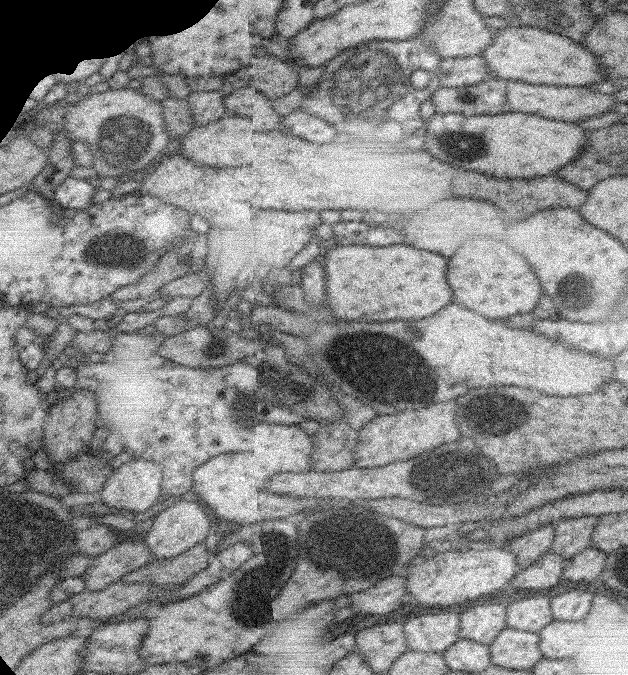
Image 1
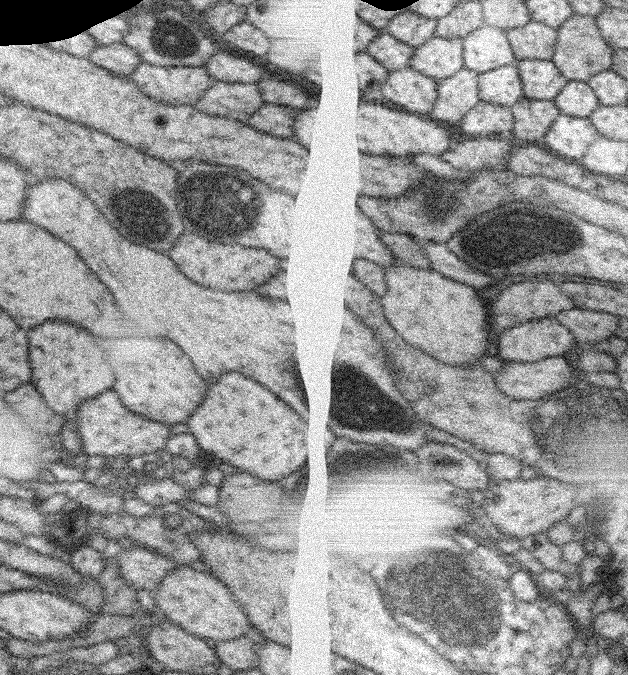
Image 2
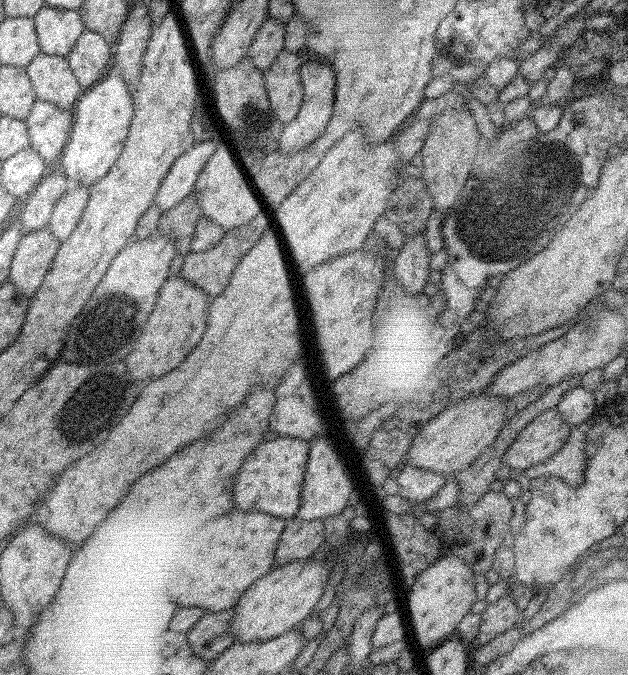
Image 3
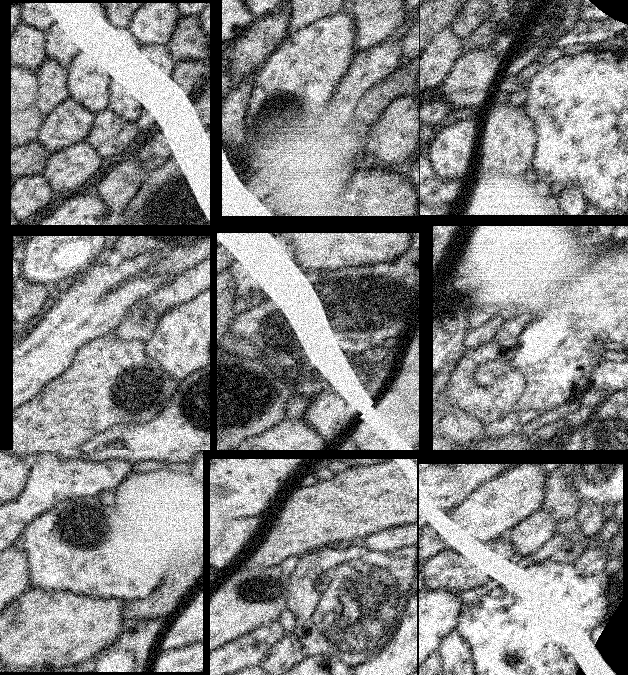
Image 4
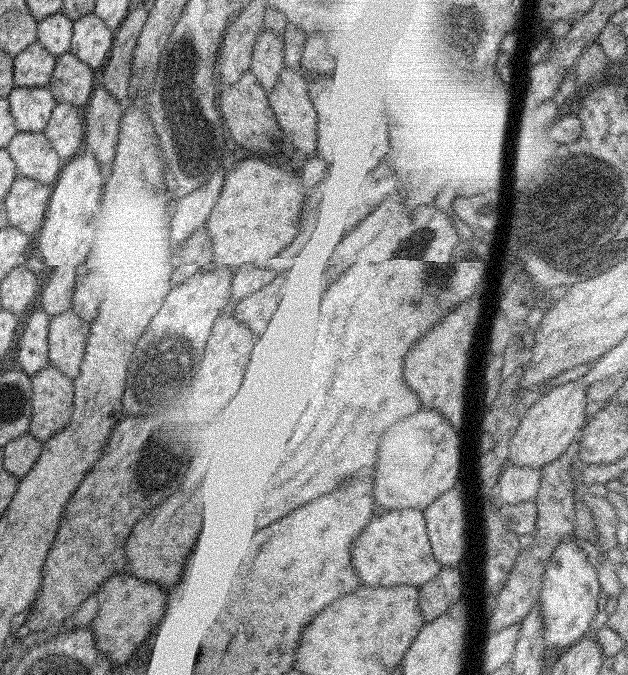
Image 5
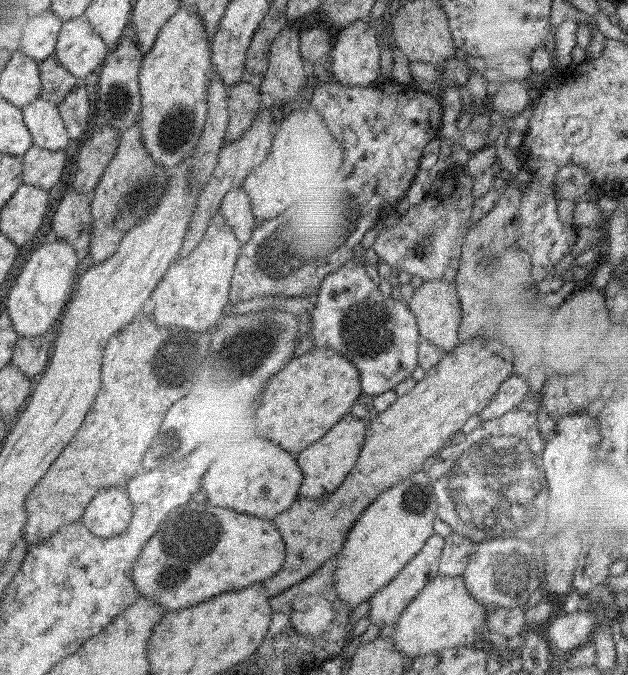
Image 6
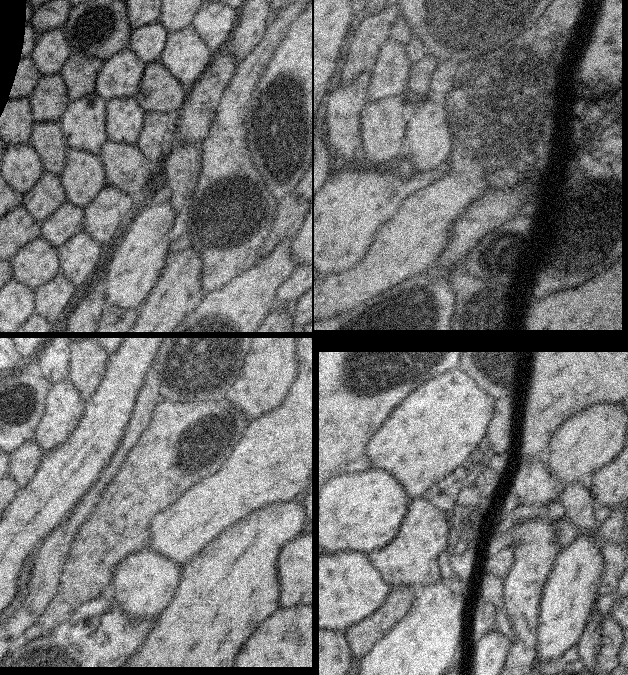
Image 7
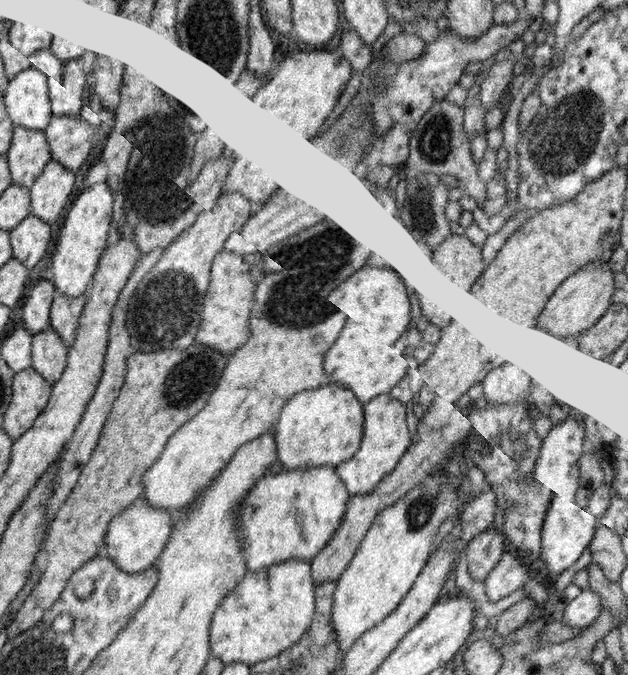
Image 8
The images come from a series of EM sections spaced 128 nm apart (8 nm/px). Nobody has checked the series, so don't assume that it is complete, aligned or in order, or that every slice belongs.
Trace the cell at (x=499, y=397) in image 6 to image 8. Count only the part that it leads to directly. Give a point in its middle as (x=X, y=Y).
(x=511, y=384)

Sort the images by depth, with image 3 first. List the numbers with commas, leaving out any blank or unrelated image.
3, 5, 2, 7, 8, 1, 4, 6

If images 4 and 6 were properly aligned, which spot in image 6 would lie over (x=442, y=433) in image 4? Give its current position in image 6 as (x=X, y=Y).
(x=482, y=320)

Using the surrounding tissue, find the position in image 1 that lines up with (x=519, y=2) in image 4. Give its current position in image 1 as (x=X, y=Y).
(x=14, y=588)

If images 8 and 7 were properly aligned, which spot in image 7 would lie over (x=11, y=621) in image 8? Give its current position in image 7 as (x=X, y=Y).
(x=20, y=635)

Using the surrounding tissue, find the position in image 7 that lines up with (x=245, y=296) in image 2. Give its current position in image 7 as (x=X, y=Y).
(x=299, y=363)

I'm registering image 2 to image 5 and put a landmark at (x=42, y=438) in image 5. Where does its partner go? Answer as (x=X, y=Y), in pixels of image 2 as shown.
(x=145, y=81)

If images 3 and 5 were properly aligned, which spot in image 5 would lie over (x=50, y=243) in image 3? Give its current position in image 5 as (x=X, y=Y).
(x=86, y=312)

